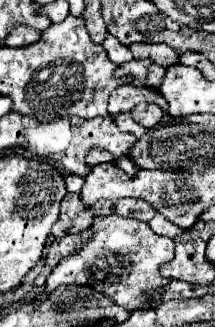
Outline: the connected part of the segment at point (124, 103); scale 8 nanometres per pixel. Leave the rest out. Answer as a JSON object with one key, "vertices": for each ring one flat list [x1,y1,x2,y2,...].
{"vertices":[[122,85,118,87,116,91,112,91,110,95,110,107,108,111,110,113,124,113,128,109,132,109,136,103,140,101,150,101,150,103,156,103,158,107,162,107,166,111,166,99,162,95,158,95,154,89,148,89,148,87,128,87,128,85]]}

